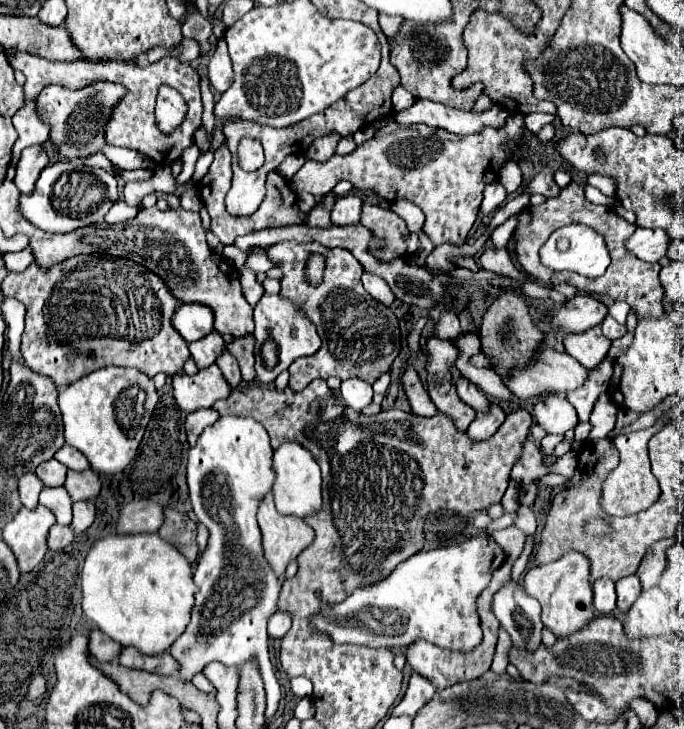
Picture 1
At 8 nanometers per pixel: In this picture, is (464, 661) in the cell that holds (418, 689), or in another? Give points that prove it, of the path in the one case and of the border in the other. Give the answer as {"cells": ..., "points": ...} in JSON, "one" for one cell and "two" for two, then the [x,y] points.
{"cells":"two","points":[[414,671],[417,671],[419,674],[422,674],[425,678],[428,678],[431,682],[433,682],[433,684],[436,686],[436,690]]}

